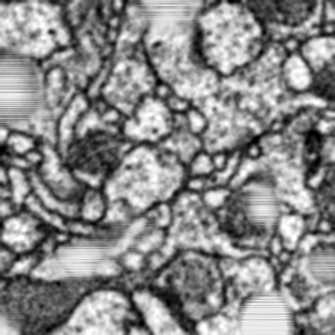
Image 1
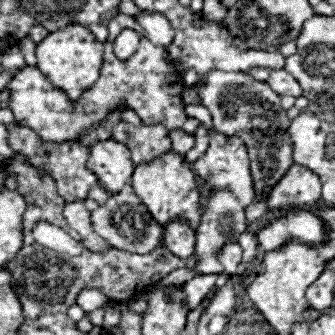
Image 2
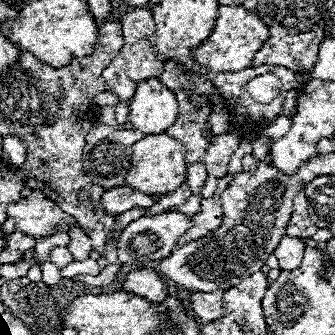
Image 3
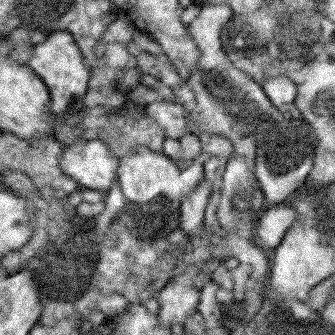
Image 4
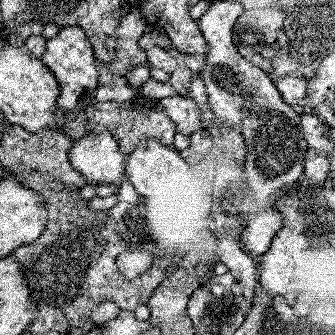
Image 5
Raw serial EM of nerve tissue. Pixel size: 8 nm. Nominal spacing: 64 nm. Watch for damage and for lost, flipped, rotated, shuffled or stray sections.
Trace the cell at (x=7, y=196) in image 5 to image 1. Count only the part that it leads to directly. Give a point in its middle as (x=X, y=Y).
(x=34, y=27)

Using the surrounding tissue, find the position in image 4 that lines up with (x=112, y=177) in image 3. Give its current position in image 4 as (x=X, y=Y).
(x=168, y=218)

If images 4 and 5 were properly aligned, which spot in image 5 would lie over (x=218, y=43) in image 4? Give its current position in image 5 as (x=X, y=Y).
(x=229, y=38)

